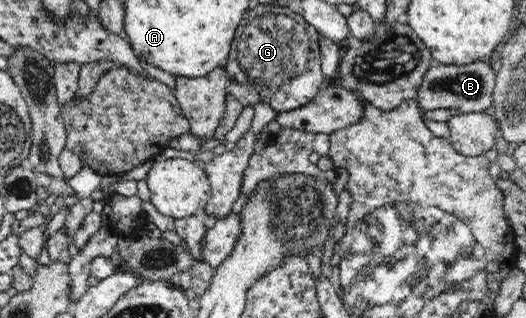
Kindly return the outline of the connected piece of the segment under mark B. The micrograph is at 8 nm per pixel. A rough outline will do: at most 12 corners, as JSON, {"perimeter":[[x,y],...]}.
{"perimeter":[[489,61],[433,63],[417,86],[423,114],[491,111]]}

